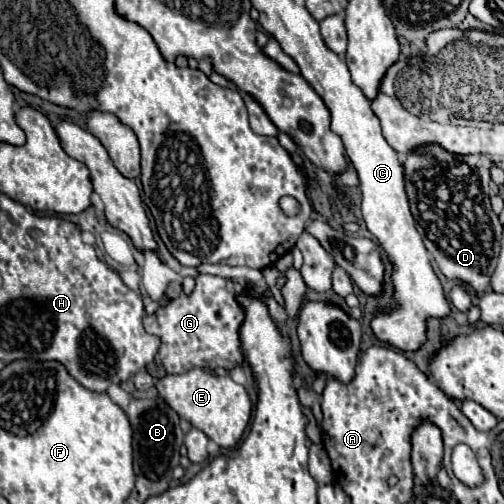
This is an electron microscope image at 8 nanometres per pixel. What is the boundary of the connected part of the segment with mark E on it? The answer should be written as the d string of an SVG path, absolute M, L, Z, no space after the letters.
M191 369L181 375L165 375L157 381L159 395L173 407L179 417L187 419L193 427L201 429L221 449L235 447L251 419L251 399L243 385L235 383L229 375L219 377L209 369Z

